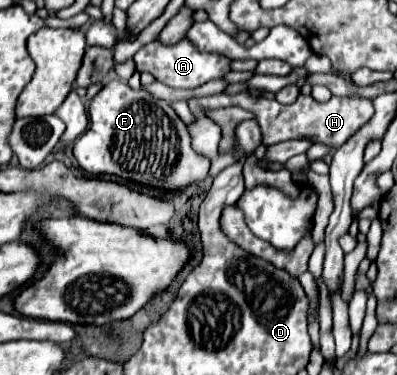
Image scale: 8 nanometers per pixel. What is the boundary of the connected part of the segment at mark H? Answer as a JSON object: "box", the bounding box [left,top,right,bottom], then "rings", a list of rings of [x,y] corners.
{"box":[189,90,373,150],"rings":[[[243,90],[239,94],[215,94],[215,96],[205,96],[205,98],[195,98],[189,100],[189,108],[193,114],[199,114],[201,108],[227,108],[227,106],[239,106],[255,114],[255,120],[261,128],[263,134],[263,144],[271,146],[283,140],[293,140],[293,138],[307,138],[313,144],[325,144],[331,150],[337,150],[343,146],[367,120],[373,116],[373,104],[371,100],[365,98],[337,98],[333,96],[327,102],[317,102],[311,96],[299,96],[293,104],[285,106],[279,104],[277,100],[267,100],[263,96],[255,96],[249,90]]]}

